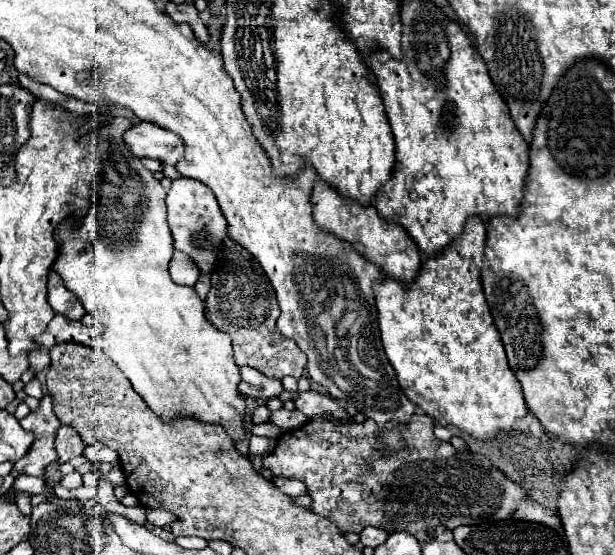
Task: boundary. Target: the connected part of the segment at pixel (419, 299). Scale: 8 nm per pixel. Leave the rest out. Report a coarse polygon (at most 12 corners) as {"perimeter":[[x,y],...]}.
{"perimeter":[[487,230],[375,286],[383,350],[475,440],[527,414],[481,286]]}

